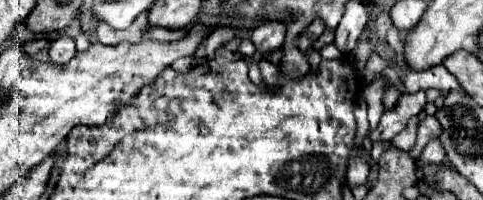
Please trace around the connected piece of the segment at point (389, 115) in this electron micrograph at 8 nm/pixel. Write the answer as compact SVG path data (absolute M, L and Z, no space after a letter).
M425 90L415 94L401 94L393 108L385 108L381 114L379 126L371 132L371 142L377 140L391 140L399 132L407 128L407 122L425 110Z

